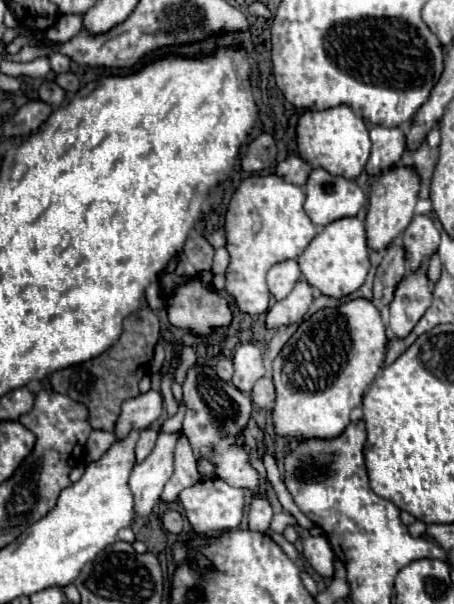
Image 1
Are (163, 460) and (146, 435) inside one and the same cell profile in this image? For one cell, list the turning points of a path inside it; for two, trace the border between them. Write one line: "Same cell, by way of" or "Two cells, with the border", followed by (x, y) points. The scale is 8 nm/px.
Two cells, with the border (136, 463), (143, 462), (143, 460), (145, 460), (145, 458), (147, 458), (147, 456), (151, 454), (153, 448), (155, 447), (159, 432)

